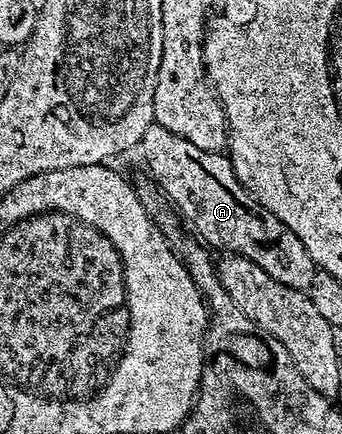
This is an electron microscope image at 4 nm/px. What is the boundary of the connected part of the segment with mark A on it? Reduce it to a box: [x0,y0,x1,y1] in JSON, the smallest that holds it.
[138,124,318,291]

